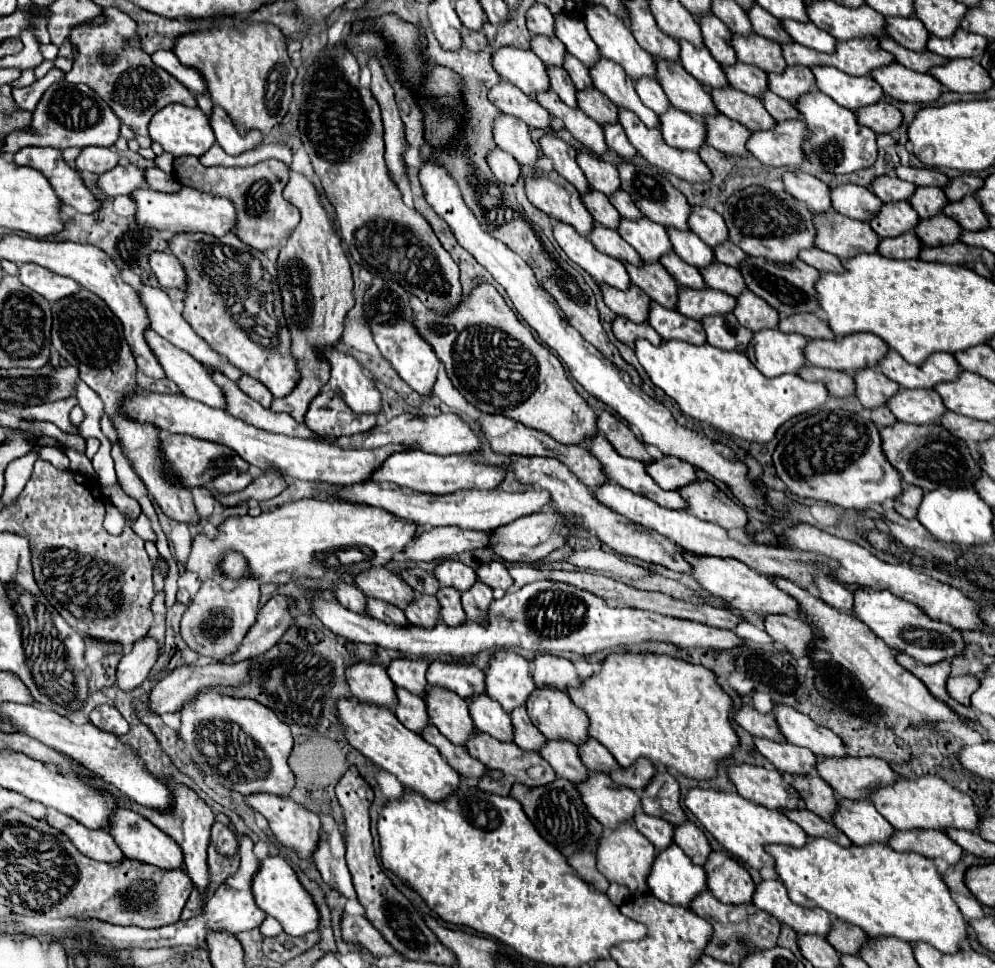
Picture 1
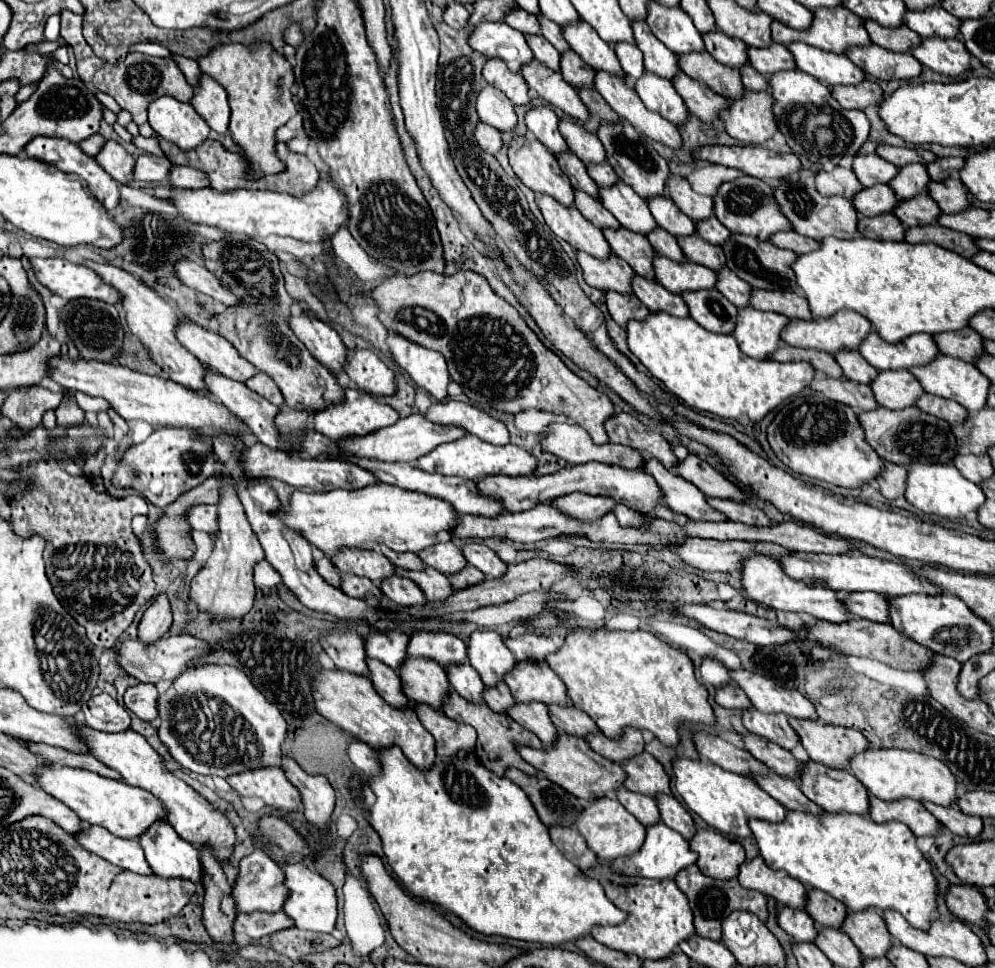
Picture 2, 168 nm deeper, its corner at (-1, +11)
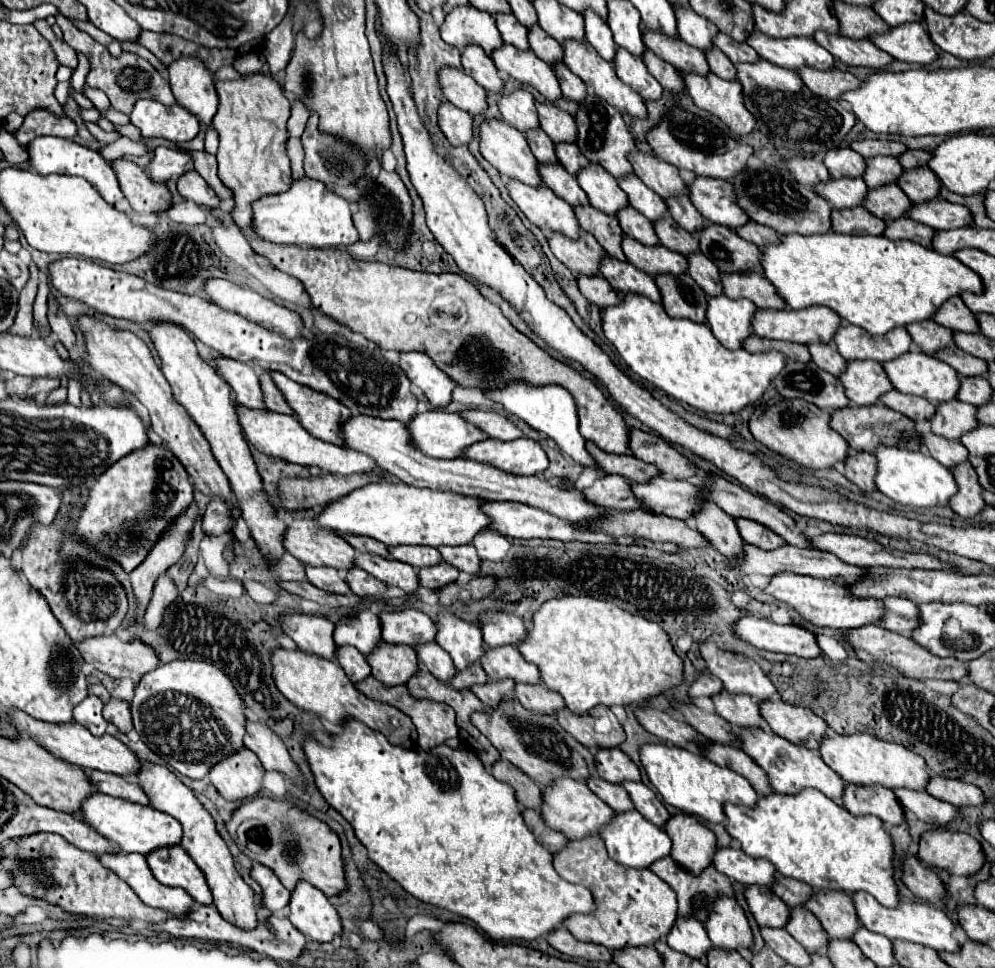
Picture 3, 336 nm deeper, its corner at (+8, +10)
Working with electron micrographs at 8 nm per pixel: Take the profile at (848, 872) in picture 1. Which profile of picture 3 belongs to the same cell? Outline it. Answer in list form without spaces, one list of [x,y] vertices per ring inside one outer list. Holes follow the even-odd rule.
[[[802,790],[794,796],[762,796],[754,810],[726,804],[724,812],[724,826],[742,844],[742,850],[752,858],[770,860],[778,874],[806,882],[814,890],[868,892],[882,906],[898,906],[894,844],[880,818],[852,816],[818,790]]]

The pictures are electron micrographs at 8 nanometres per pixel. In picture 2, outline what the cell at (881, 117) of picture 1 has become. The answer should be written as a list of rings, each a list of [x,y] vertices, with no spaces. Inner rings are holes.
[[[861,81],[859,85],[833,85],[833,97],[843,109],[865,109],[881,101],[883,91],[875,81]]]

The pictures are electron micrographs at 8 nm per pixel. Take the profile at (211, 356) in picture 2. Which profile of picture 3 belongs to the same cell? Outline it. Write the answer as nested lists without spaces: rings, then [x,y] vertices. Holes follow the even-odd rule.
[[[218,356],[214,358],[214,366],[218,370],[218,374],[228,382],[228,386],[234,392],[234,398],[248,406],[248,408],[264,408],[262,402],[262,392],[260,392],[260,384],[258,384],[258,370],[252,368],[246,362],[238,362],[226,356]]]

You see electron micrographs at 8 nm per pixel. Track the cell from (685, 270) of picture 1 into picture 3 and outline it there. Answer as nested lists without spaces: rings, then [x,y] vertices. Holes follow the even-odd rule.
[[[634,208],[620,210],[618,222],[620,222],[626,236],[630,236],[646,246],[658,246],[660,244],[656,230],[654,230],[654,224],[648,218],[644,218],[638,210],[634,210]]]

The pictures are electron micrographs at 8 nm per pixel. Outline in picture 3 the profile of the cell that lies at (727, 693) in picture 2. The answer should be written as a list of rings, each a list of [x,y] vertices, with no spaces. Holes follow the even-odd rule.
[[[704,670],[704,672],[698,674],[698,678],[696,678],[696,682],[692,684],[692,688],[688,690],[688,694],[690,694],[692,698],[696,698],[696,696],[716,696],[716,694],[720,694],[722,690],[724,690],[722,682],[718,682],[718,678],[714,678],[708,670]]]

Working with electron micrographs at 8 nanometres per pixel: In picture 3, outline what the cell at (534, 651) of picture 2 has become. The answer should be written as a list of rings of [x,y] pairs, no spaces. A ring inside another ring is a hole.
[[[488,610],[486,614],[482,614],[482,634],[484,634],[484,642],[490,648],[506,646],[506,644],[518,648],[528,638],[528,628],[514,614]]]

